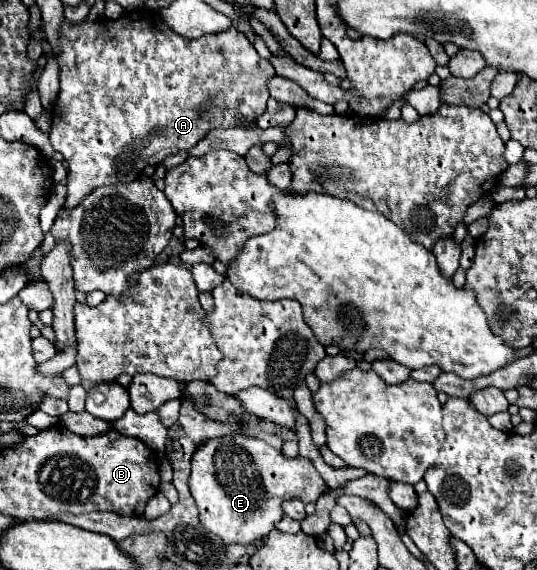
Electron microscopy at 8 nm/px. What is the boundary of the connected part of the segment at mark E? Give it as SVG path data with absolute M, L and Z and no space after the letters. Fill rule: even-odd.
M226 435L202 443L192 457L192 473L188 479L188 487L192 489L192 497L196 499L202 527L218 535L224 545L240 543L246 547L262 537L268 537L274 525L284 517L282 503L286 501L286 497L300 499L304 504L316 503L316 499L324 491L328 491L328 485L324 483L324 479L320 477L310 459L306 457L286 459L282 451L276 451L272 445L244 435Z

